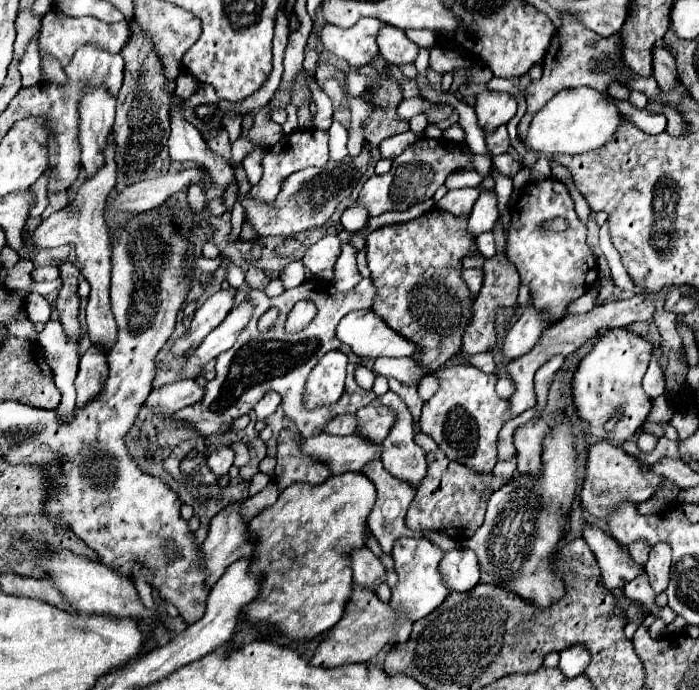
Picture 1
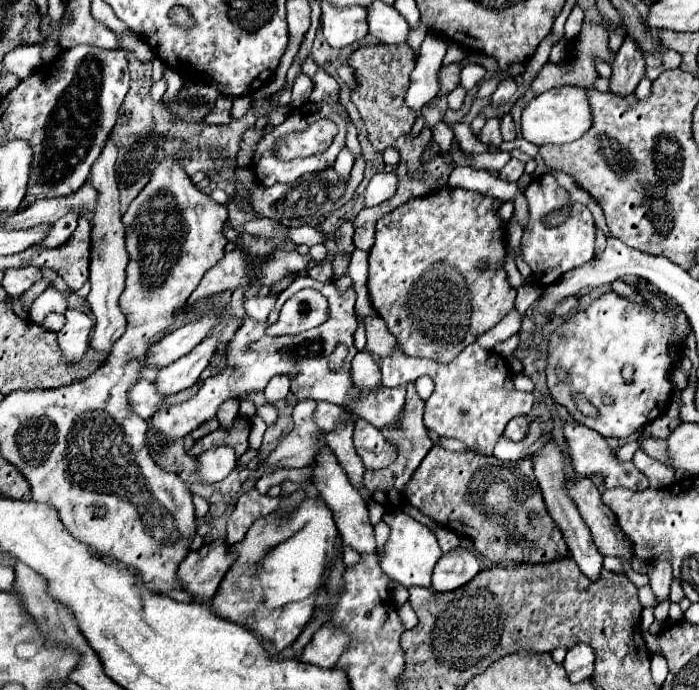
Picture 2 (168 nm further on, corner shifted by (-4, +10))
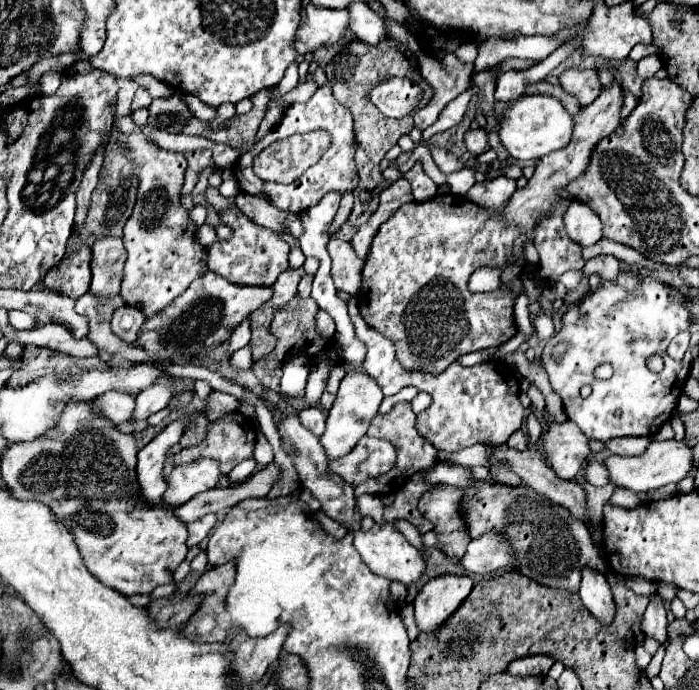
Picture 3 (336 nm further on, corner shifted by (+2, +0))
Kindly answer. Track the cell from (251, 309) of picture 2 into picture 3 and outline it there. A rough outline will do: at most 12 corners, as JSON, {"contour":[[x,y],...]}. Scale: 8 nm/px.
{"contour":[[252,347],[238,349],[232,355],[232,367],[252,367]]}

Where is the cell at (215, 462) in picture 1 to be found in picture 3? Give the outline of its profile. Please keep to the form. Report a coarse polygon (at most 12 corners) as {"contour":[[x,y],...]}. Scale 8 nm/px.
{"contour":[[216,459],[178,465],[162,497],[182,505],[218,487]]}

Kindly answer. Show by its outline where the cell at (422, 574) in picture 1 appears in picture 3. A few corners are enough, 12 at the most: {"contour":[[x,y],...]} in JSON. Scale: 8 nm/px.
{"contour":[[394,523],[354,533],[374,575],[418,583],[426,563]]}

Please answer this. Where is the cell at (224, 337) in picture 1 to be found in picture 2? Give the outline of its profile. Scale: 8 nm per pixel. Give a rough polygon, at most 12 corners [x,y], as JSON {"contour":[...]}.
{"contour":[[218,335],[160,369],[156,391],[168,397],[192,387],[216,351]]}

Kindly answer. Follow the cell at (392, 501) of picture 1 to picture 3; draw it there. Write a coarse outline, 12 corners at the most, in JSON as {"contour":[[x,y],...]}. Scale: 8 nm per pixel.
{"contour":[[410,403],[372,419],[368,435],[388,439],[398,459],[388,475],[368,479],[356,495],[400,489],[436,463],[432,443],[418,435]]}

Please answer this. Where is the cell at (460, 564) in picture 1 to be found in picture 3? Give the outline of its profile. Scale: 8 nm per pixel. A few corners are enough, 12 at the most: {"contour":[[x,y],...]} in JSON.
{"contour":[[446,573],[414,599],[420,631],[434,631],[468,597],[474,581]]}

